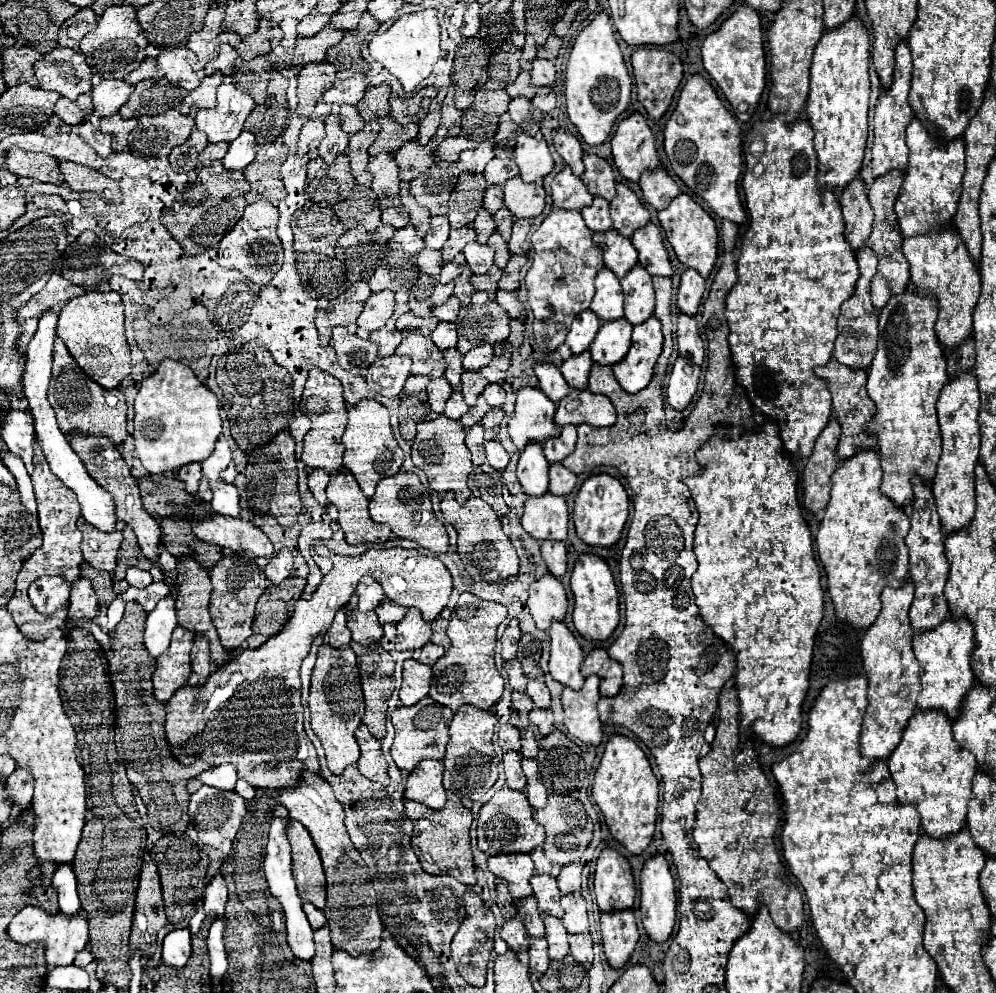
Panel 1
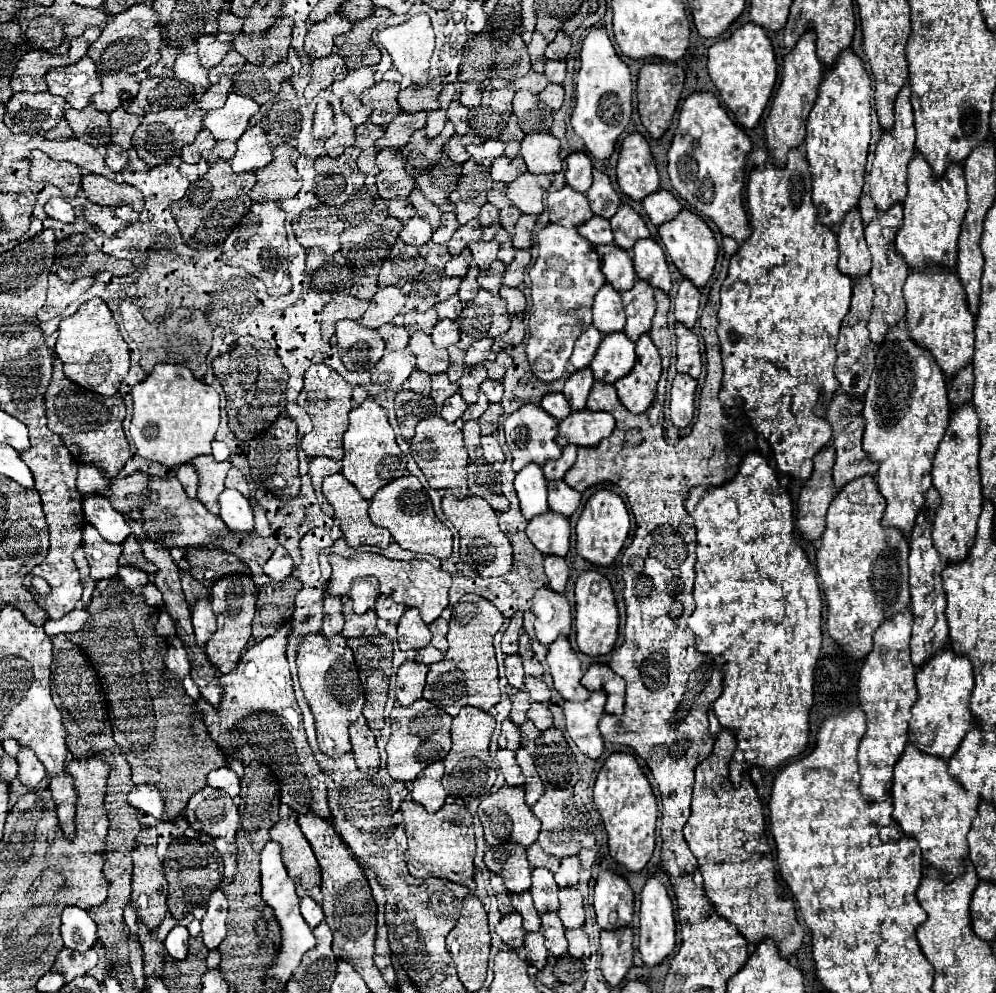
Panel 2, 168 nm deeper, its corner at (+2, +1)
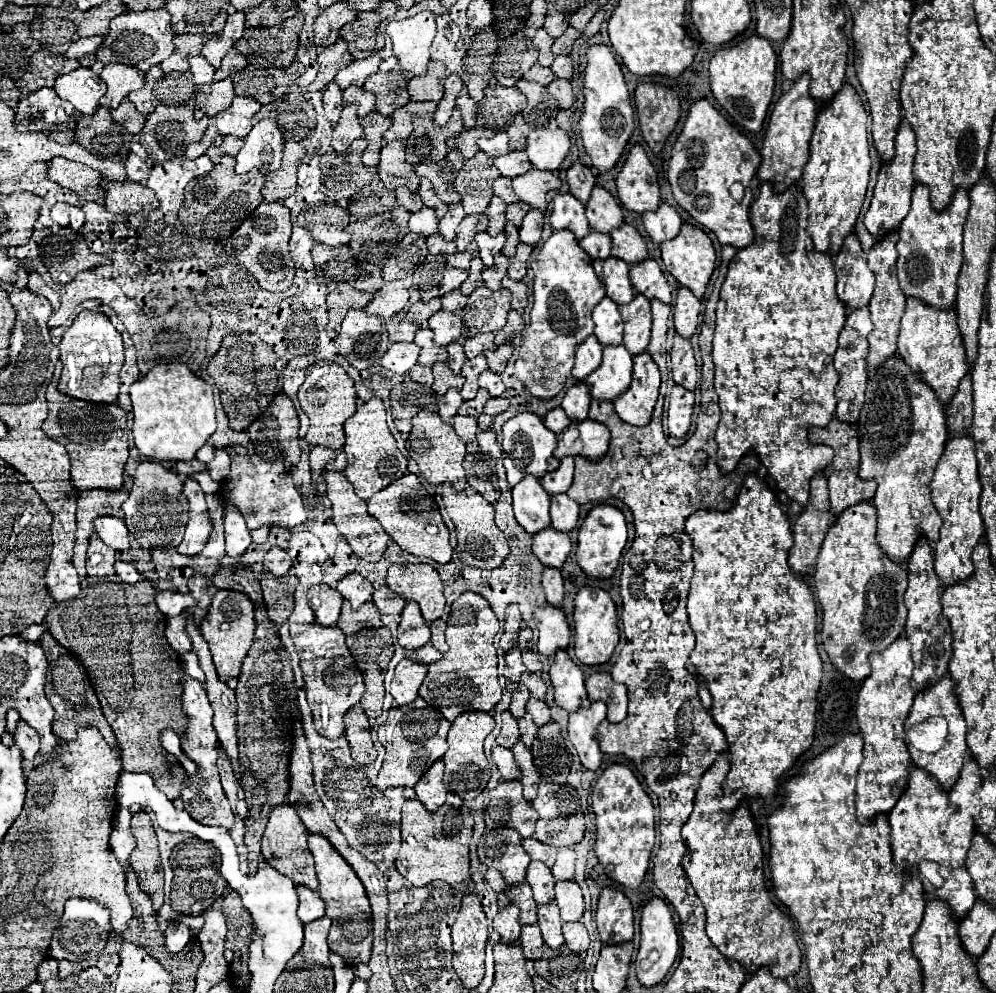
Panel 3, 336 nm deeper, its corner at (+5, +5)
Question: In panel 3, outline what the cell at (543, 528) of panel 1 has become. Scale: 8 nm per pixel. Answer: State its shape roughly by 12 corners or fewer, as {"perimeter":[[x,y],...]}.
{"perimeter":[[543,529],[533,553],[545,567],[561,569],[571,551],[567,533]]}

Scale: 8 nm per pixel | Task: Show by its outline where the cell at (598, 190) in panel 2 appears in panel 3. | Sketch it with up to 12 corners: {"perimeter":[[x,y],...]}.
{"perimeter":[[595,187],[587,205],[593,231],[611,233],[623,225],[621,205]]}

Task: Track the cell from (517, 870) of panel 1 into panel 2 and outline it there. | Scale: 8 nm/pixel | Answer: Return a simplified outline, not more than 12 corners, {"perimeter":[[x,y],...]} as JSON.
{"perimeter":[[518,843],[486,849],[484,863],[510,893],[530,889],[532,867]]}

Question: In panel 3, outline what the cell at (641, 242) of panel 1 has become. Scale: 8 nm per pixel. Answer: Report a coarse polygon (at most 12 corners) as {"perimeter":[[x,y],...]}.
{"perimeter":[[653,259],[631,265],[631,283],[649,301],[671,303],[671,287]]}

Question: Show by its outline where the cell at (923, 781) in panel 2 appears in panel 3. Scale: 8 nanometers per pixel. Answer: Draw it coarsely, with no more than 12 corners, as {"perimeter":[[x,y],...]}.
{"perimeter":[[923,769],[889,813],[893,861],[917,873],[939,863],[929,899],[957,921],[975,905],[965,867],[973,823]]}

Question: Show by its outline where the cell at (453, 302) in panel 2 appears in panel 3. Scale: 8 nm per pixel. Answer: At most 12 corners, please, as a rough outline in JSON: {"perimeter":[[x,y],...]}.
{"perimeter":[[459,289],[441,297],[443,311],[459,313],[467,297]]}

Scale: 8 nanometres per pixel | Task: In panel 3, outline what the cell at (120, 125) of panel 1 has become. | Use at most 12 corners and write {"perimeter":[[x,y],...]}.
{"perimeter":[[129,99],[111,111],[113,119],[129,133],[139,133],[145,125]]}

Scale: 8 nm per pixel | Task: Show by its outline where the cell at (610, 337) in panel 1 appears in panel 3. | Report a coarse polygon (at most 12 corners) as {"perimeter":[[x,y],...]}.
{"perimeter":[[623,345],[603,349],[585,379],[593,399],[613,401],[631,387],[633,357]]}

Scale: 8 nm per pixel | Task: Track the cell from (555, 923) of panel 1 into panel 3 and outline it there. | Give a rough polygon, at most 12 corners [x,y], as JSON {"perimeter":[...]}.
{"perimeter":[[537,905],[537,925],[551,949],[563,945],[559,907]]}

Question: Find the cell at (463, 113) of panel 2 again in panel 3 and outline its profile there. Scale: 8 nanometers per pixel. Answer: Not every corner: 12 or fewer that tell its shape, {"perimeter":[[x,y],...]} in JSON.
{"perimeter":[[461,94],[456,106],[462,113],[465,128],[476,125],[477,103]]}

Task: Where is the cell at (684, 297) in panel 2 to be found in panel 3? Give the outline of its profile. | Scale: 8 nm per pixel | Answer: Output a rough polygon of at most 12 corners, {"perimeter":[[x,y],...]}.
{"perimeter":[[681,287],[673,313],[675,331],[691,339],[697,331],[701,301]]}

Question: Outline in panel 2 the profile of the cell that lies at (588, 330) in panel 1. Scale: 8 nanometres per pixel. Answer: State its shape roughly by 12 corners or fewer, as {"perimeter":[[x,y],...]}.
{"perimeter":[[590,325],[578,339],[570,363],[590,365],[602,333]]}

